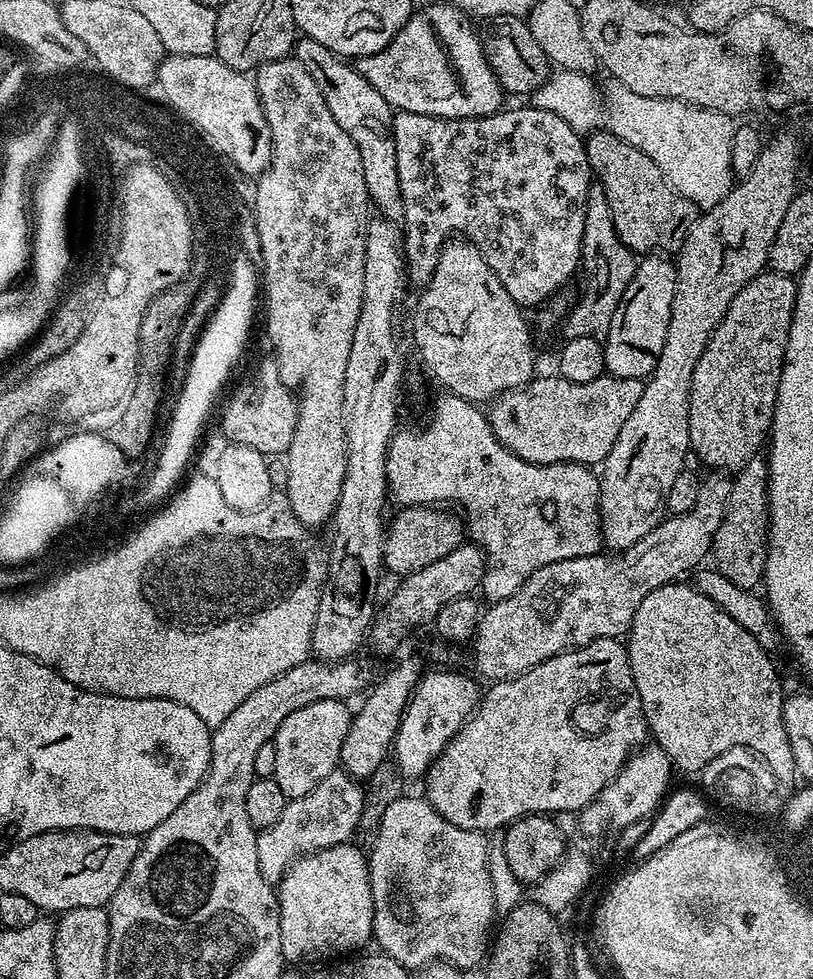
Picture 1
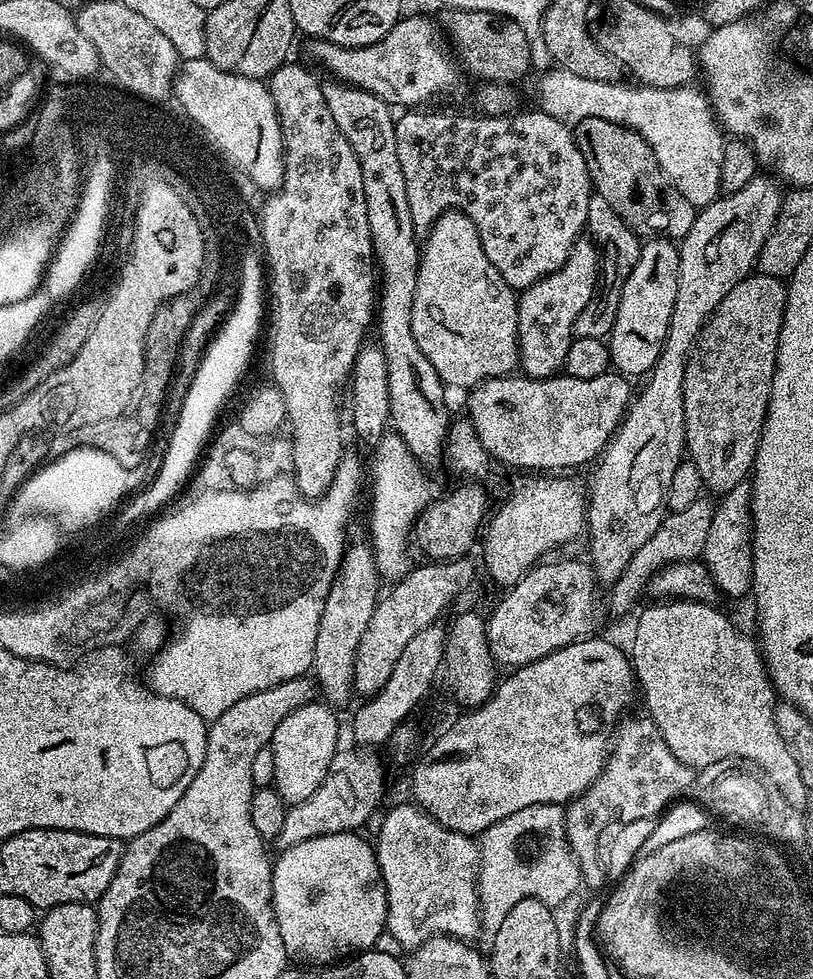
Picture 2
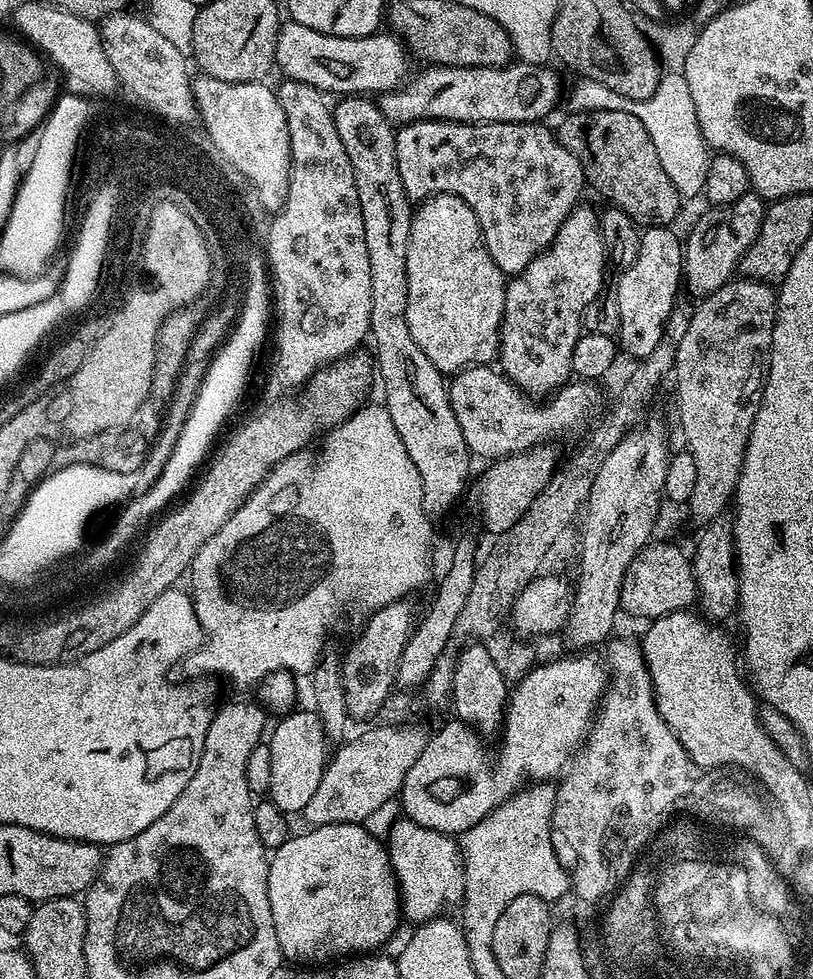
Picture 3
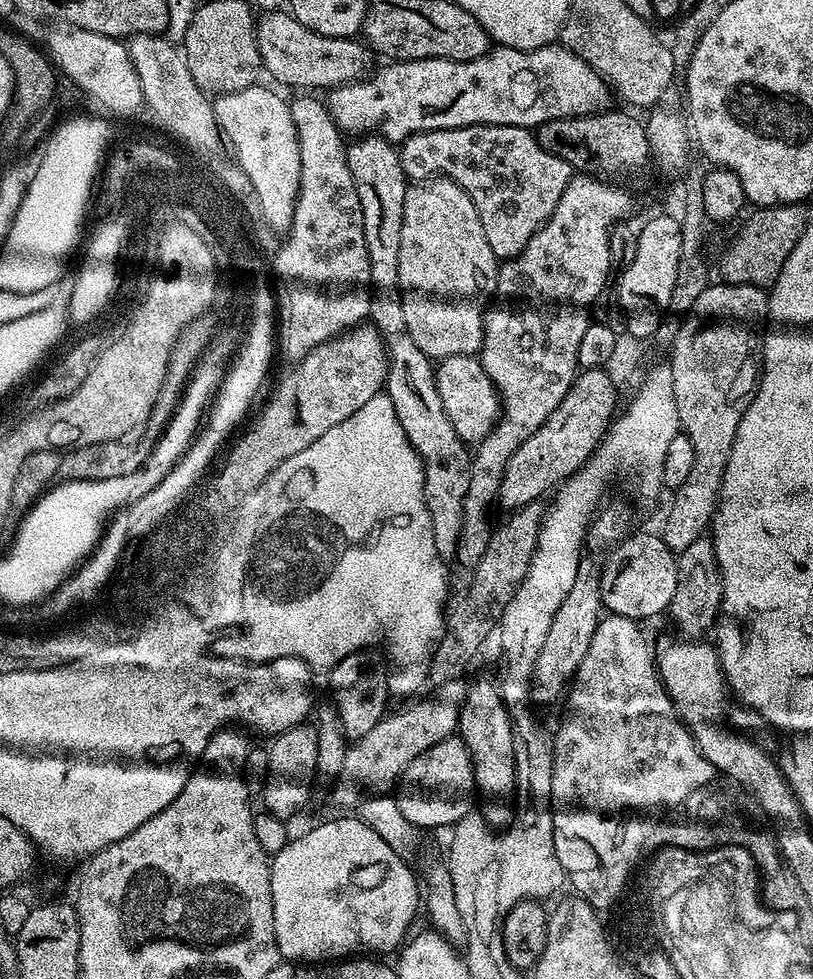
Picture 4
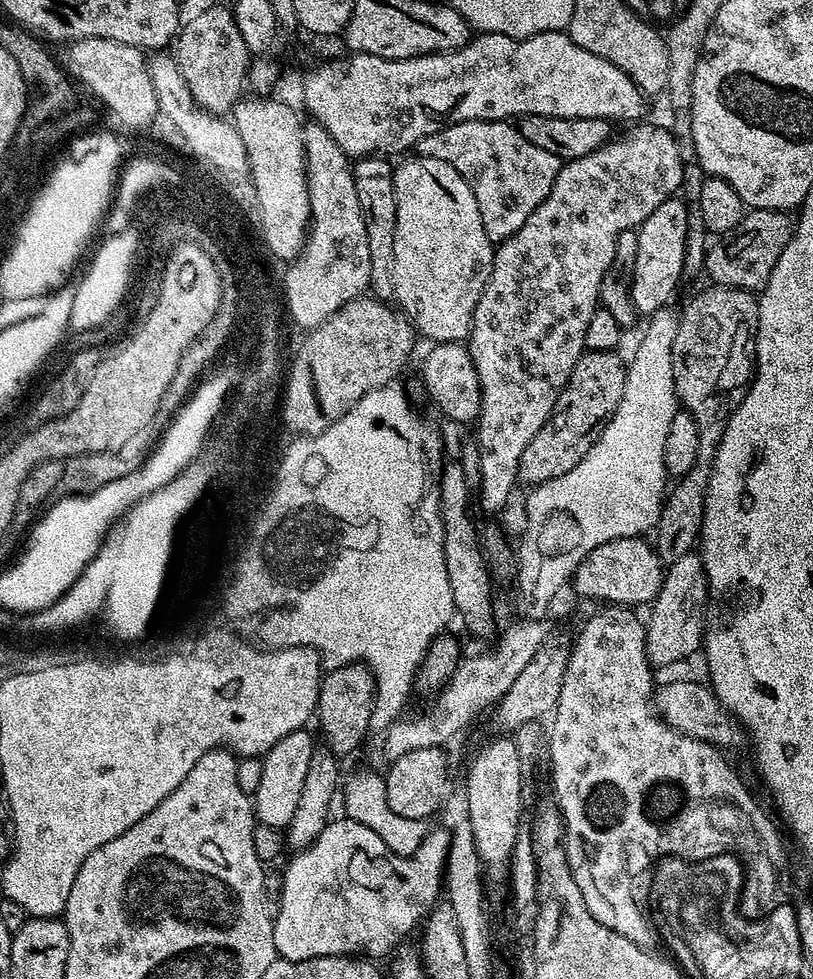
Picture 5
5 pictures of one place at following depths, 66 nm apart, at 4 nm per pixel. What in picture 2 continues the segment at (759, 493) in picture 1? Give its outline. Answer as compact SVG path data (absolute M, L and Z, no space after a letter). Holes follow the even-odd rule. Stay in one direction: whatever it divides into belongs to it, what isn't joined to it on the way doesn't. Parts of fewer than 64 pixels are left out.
M745 482L715 501L702 562L725 597L740 600L752 591L752 486Z

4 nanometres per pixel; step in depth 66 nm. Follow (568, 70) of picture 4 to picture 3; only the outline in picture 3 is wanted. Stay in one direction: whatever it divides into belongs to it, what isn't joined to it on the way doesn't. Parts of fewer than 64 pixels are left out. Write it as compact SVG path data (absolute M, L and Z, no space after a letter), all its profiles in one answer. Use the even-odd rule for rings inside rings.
M509 62L502 68L445 68L443 66L428 66L425 67L425 72L415 76L404 86L396 89L393 92L383 93L379 97L378 103L382 114L387 120L391 120L393 125L399 126L402 124L412 124L416 120L453 120L454 122L462 122L463 124L489 124L490 122L530 122L535 124L543 121L544 116L548 116L556 108L556 103L561 103L562 88L560 92L560 76L552 69L552 66L542 64L526 64L523 62Z

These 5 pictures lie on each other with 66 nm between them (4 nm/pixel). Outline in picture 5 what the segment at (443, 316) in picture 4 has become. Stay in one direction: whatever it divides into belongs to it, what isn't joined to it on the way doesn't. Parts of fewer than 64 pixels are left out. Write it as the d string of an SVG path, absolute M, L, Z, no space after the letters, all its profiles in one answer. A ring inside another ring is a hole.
M419 154L401 160L392 174L396 221L391 295L423 339L437 344L467 341L474 306L492 273L494 241L482 226L474 190L454 166Z

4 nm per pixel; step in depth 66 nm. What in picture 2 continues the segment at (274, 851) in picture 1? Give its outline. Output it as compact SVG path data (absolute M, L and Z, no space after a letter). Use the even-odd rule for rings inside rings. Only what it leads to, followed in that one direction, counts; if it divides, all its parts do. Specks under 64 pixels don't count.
M337 751L326 778L322 778L322 786L318 786L318 790L314 790L306 802L289 807L282 834L278 837L281 849L326 834L355 832L363 829L370 817L377 815L379 808L376 807L384 800L384 768L378 757L368 753L371 751L356 751L360 752Z

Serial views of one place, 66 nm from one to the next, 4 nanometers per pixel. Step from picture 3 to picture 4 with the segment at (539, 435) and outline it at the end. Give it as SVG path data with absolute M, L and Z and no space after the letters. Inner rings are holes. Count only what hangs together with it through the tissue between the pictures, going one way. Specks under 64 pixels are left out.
M451 356L439 361L435 370L438 398L442 398L442 407L446 409L446 418L450 418L450 426L454 426L458 438L462 438L465 444L479 444L492 433L502 415L500 395L496 393L494 382L490 382L476 356Z

